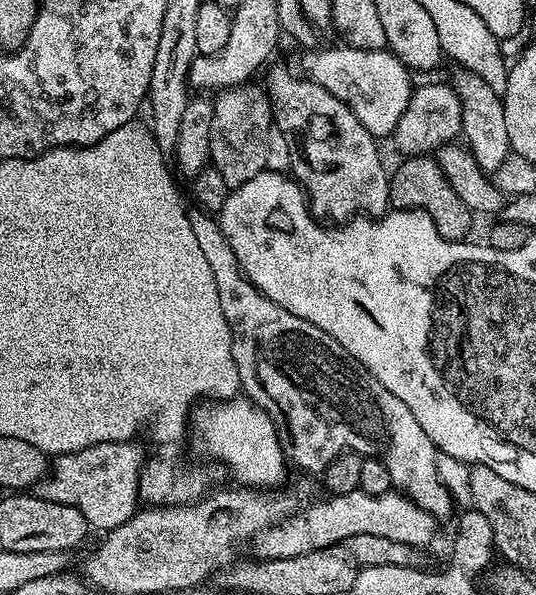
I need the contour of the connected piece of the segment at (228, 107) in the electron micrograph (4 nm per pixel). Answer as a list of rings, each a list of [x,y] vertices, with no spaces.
[[[250,87],[224,88],[213,97],[210,159],[231,190],[267,171],[272,156],[272,105],[263,89]]]

